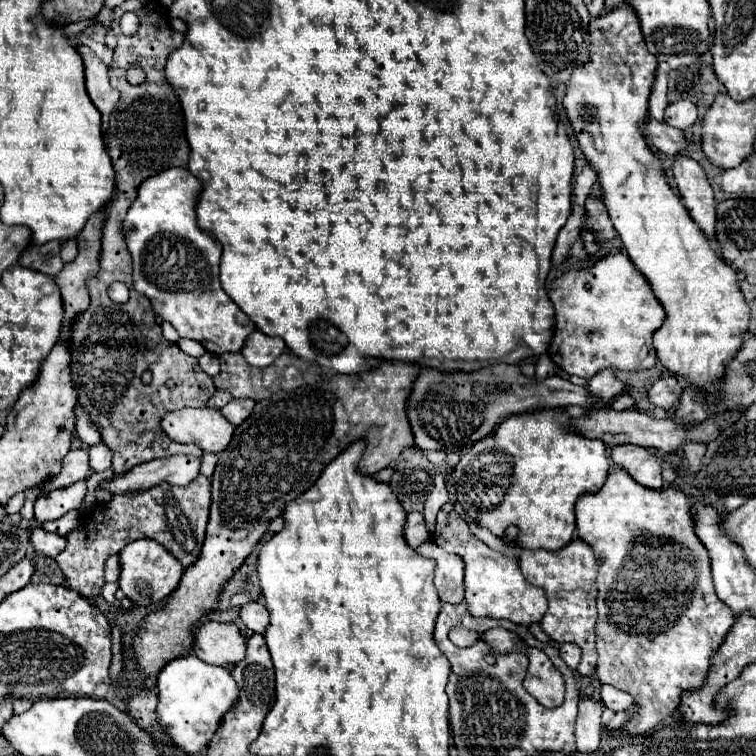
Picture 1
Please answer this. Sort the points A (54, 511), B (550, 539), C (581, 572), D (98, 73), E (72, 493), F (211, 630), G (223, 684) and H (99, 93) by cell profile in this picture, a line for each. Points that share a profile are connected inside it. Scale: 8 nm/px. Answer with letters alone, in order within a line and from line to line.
A E
B
C
D H
F
G

